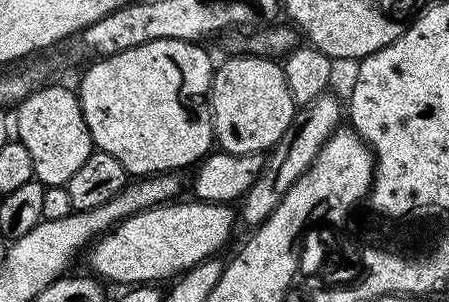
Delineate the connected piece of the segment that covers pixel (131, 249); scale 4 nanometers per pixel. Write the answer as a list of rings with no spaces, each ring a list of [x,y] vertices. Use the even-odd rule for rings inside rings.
[[[182,201],[142,210],[106,231],[89,251],[89,269],[107,283],[158,284],[161,278],[173,279],[196,264],[215,257],[234,230],[235,211],[233,214],[230,211],[233,209],[221,202]]]

